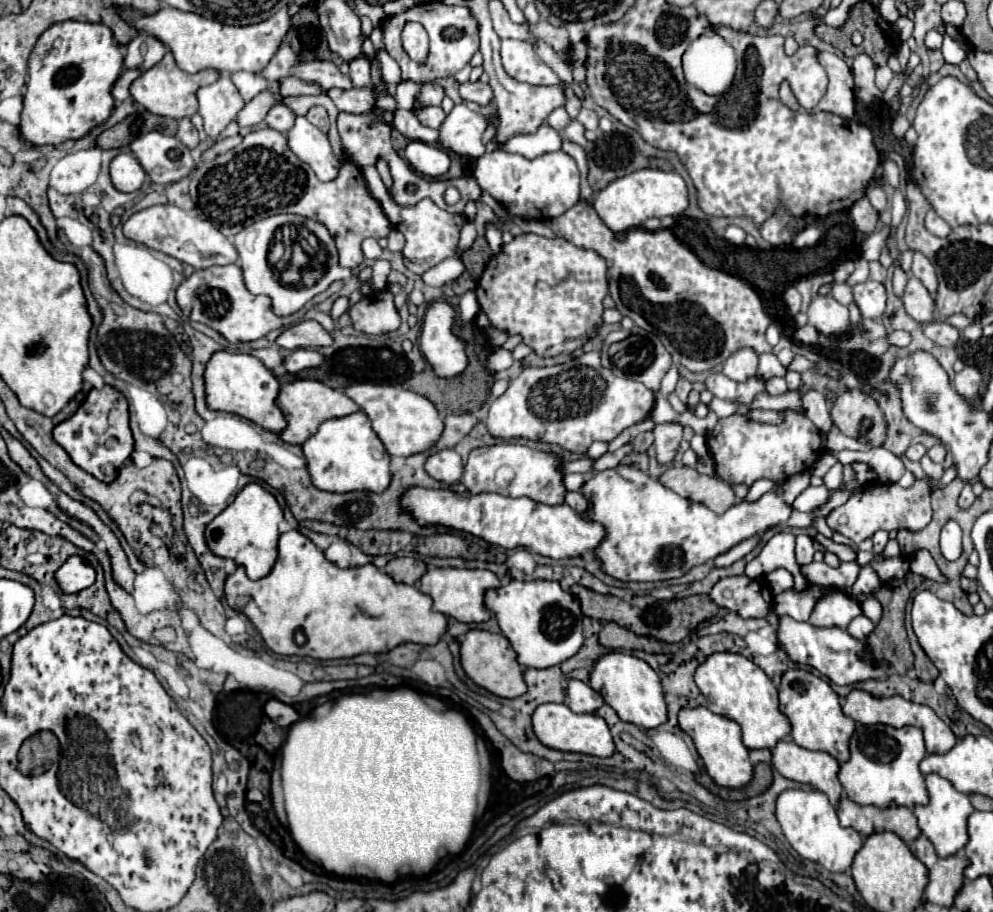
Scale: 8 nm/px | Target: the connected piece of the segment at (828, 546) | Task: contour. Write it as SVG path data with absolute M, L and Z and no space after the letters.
M817 533L814 539L819 542L821 546L825 546L825 550L837 554L837 558L839 558L841 562L853 562L853 560L855 560L855 552L853 552L849 546L837 544L837 542L833 542L831 538L825 538L821 533Z

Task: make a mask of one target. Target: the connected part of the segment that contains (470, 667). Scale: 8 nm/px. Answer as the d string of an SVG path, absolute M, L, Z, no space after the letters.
M469 630L461 640L461 666L477 686L489 690L499 698L517 698L527 692L527 686L523 682L523 666L517 662L517 654L503 634Z

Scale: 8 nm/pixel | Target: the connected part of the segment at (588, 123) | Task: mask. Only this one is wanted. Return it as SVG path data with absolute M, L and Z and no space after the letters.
M583 108L577 116L577 120L587 128L587 130L597 130L597 124L599 124L599 116L595 114L595 110L587 110Z

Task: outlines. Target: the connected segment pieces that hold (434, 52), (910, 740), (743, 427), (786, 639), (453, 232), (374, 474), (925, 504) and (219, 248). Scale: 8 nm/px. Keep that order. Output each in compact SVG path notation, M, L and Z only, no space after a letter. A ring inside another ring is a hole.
M423 2L403 14L383 20L381 30L383 30L383 44L385 44L387 52L401 66L401 80L433 82L437 78L455 76L471 60L471 56L479 50L477 24L465 6L447 6L443 2ZM407 22L421 22L429 34L429 58L425 64L411 62L411 58L407 56L407 52L401 46L401 32Z
M857 724L849 748L851 748L851 758L845 764L841 764L839 780L843 784L843 790L855 804L879 806L879 808L887 808L887 806L913 808L917 804L929 802L925 778L919 772L919 762L927 754L923 744L923 734L919 728Z
M791 410L785 412L785 420L779 426L751 422L739 414L721 418L707 434L707 446L715 460L717 476L727 484L745 486L751 486L755 480L761 478L783 484L793 474L809 470L823 450L821 432L805 414Z
M781 616L775 630L777 630L779 648L789 656L789 660L793 664L811 666L819 674L823 674L825 678L829 678L831 682L835 682L839 686L855 684L855 682L869 680L869 678L881 678L887 672L883 666L873 666L873 664L861 660L859 652L865 650L865 642L851 638L841 628L815 628L809 622L797 622L789 616Z
M365 166L365 168L363 168L363 174L365 174L365 182L367 182L367 186L369 186L369 192L373 194L373 198L379 200L379 204L381 204L383 212L387 214L389 222L391 222L399 232L405 234L407 244L405 244L405 248L403 248L403 254L405 254L405 264L407 264L407 268L409 268L411 272L423 274L423 272L427 272L429 268L437 266L439 262L443 262L443 260L447 260L447 258L451 258L451 256L457 254L459 230L461 230L461 226L463 226L463 216L461 216L461 214L449 214L449 212L437 208L434 202L429 198L421 200L417 203L417 206L399 208L399 206L391 200L389 192L387 192L385 184L381 182L381 178L379 178L379 174L377 174L375 168Z
M361 410L343 418L325 420L319 430L307 442L303 442L303 454L307 460L311 482L319 490L381 492L391 480L389 454L377 434L371 430L369 418Z
M915 480L911 488L901 488L899 484L879 484L871 482L861 486L853 492L853 496L831 514L825 516L827 526L833 532L841 532L843 536L851 538L855 544L861 544L865 538L871 538L877 530L901 530L907 528L911 532L923 530L923 526L931 520L931 506L929 506L931 488L925 480Z
M159 204L145 208L141 212L135 212L125 224L123 224L125 238L145 244L147 248L165 252L173 258L177 258L183 264L191 264L195 270L217 266L217 264L233 264L237 260L237 250L233 244L209 222L187 214L185 210L173 206L173 204Z

